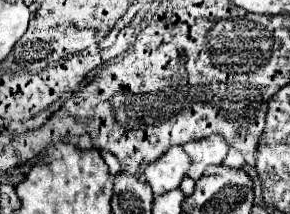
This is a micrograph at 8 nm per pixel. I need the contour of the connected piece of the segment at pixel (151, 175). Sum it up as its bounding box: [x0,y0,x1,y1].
[144,146,192,194]

